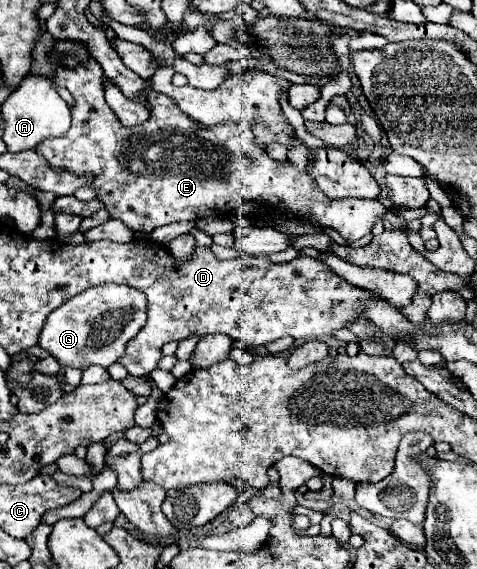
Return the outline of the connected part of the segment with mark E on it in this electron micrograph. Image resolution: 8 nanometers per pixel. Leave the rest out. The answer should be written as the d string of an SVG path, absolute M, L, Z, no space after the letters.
M88 60L88 64L80 64L80 68L74 70L58 68L54 74L54 82L58 86L66 86L74 98L74 104L70 106L72 126L68 134L64 134L62 138L44 140L44 144L40 144L36 152L40 152L56 168L68 168L70 172L76 174L92 172L96 176L94 186L100 190L98 200L106 204L112 218L122 220L134 232L140 230L150 234L152 230L172 222L217 216L228 217L228 213L233 212L241 200L262 200L264 208L258 212L260 218L288 218L288 216L310 218L328 228L338 230L342 238L356 242L364 238L372 230L372 226L378 220L382 220L384 214L390 210L395 212L393 208L385 207L378 200L358 200L358 198L332 200L324 196L320 188L314 188L316 184L306 172L300 174L292 164L280 166L266 154L266 150L254 146L252 122L238 122L238 124L228 122L206 130L200 128L194 120L188 120L188 116L184 116L180 108L176 108L174 100L160 92L150 92L148 96L148 102L152 104L148 122L144 122L140 128L124 128L104 100L102 68L96 60Z

